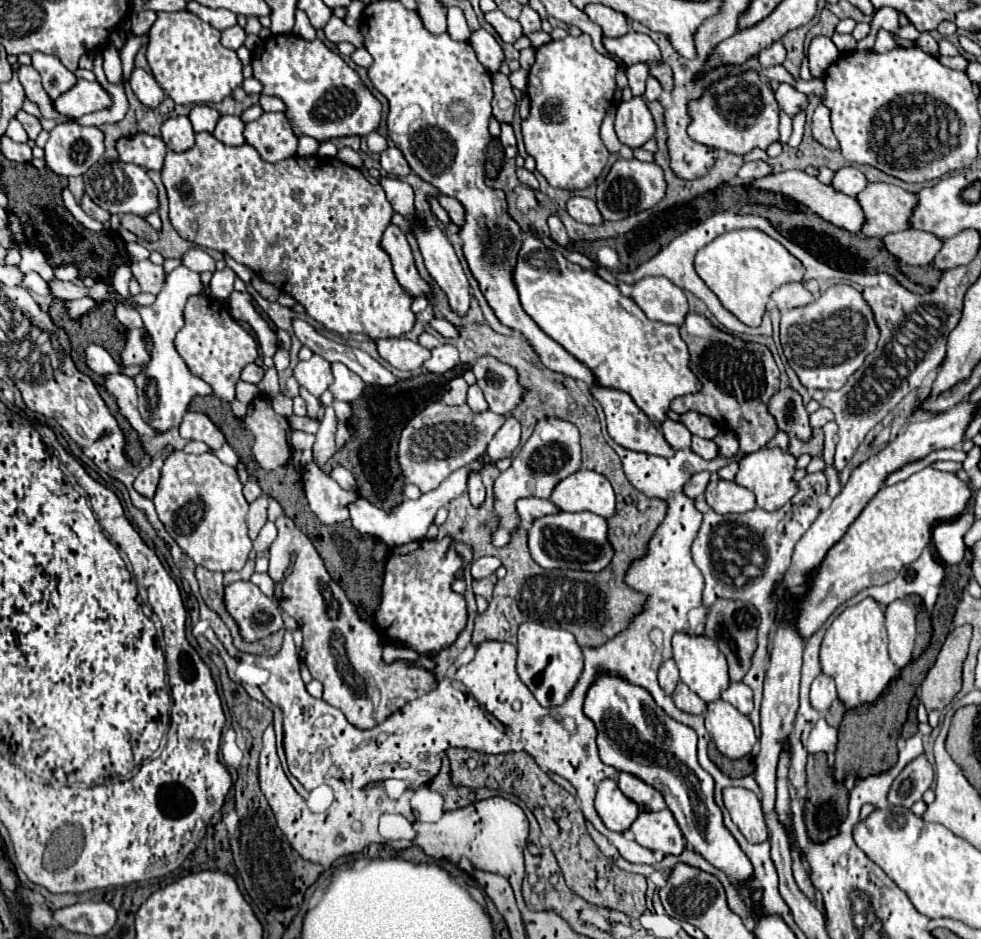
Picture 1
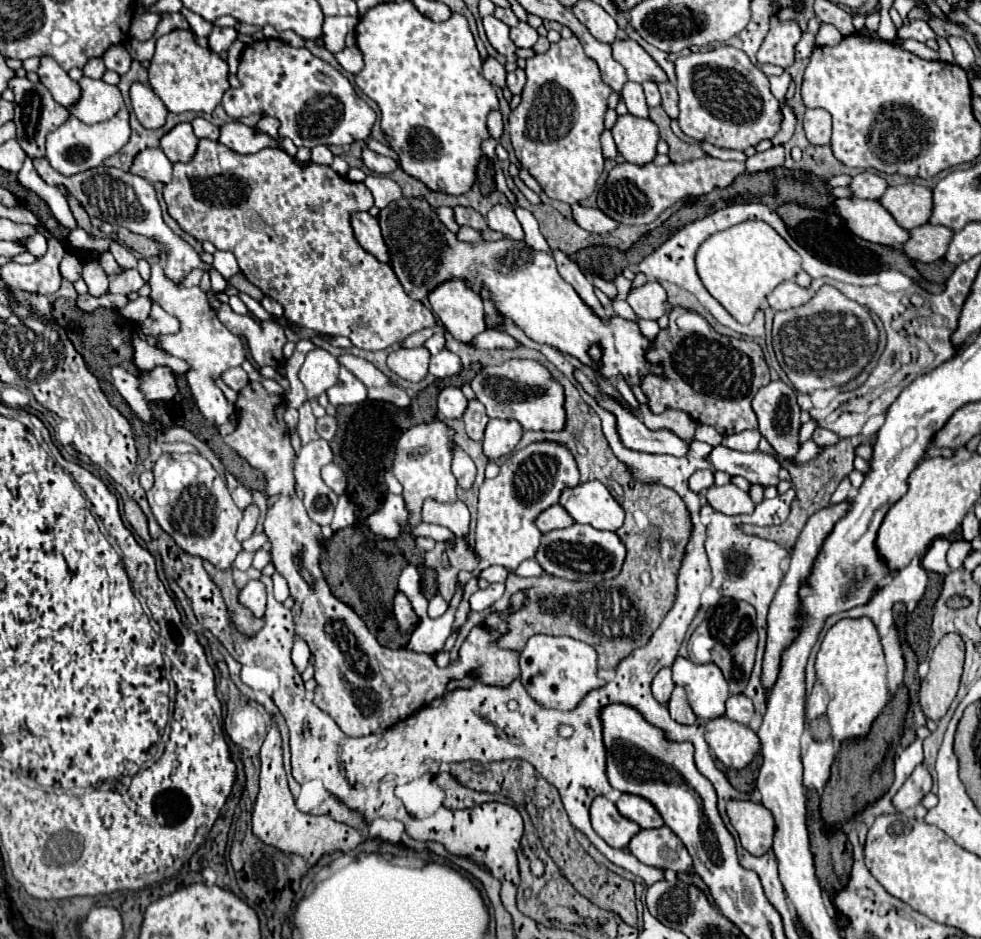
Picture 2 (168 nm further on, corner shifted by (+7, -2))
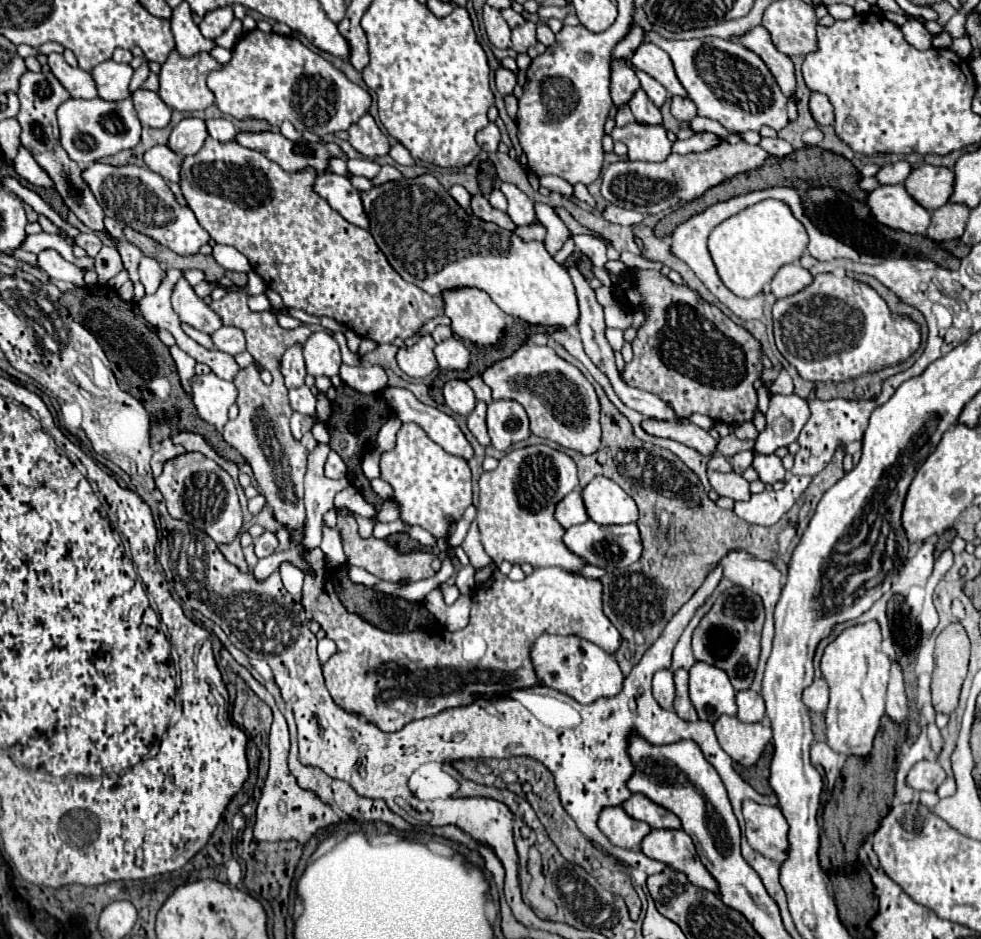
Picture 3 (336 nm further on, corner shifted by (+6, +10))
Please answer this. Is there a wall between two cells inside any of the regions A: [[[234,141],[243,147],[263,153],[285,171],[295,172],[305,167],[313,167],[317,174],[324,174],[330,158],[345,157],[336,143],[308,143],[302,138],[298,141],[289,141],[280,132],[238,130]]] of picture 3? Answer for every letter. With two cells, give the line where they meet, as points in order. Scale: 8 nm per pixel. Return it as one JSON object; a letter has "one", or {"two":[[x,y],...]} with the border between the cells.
{"A":"one"}

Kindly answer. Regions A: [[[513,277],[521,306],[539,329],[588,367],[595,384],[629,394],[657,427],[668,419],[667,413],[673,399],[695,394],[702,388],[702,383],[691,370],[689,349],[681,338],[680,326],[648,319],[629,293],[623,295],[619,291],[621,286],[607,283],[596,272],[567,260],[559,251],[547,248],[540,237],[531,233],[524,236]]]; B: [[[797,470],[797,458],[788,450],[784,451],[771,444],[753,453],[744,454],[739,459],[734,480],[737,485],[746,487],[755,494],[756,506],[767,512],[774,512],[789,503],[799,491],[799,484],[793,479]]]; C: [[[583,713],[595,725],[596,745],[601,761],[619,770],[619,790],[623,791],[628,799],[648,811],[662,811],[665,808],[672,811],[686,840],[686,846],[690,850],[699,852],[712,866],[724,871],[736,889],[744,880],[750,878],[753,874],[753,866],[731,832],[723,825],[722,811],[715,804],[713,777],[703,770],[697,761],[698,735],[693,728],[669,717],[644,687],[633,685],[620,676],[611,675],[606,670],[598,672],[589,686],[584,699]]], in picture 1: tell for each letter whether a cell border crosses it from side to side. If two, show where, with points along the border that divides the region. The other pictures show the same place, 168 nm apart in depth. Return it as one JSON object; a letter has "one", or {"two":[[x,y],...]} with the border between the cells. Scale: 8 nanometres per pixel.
{"A":"one","B":"one","C":{"two":[[620,772],[622,770],[627,771],[653,786],[663,797],[666,807]]}}

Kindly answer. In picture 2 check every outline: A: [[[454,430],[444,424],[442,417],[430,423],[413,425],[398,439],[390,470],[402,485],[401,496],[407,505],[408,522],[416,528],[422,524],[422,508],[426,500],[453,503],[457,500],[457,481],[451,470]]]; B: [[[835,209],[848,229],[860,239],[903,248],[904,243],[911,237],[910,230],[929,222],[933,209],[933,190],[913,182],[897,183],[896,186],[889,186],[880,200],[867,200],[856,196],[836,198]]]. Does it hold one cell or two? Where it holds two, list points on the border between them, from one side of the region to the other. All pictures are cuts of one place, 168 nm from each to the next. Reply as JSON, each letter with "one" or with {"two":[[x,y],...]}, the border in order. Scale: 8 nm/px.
{"A":"one","B":{"two":[[879,200],[891,216],[901,226],[909,230]]}}

